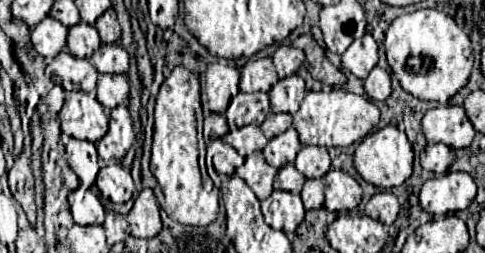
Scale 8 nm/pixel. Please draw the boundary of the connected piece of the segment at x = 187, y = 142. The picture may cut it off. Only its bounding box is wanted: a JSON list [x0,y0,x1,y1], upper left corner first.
[150,67,218,227]

